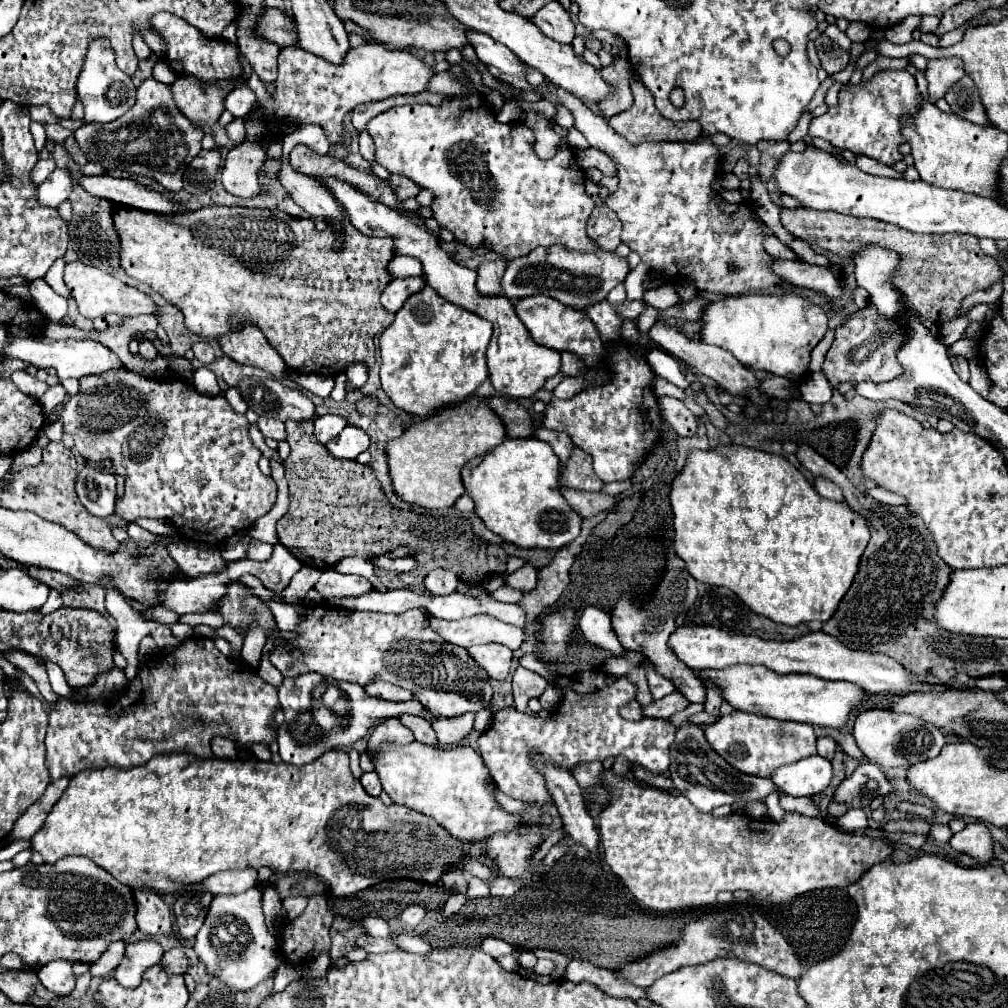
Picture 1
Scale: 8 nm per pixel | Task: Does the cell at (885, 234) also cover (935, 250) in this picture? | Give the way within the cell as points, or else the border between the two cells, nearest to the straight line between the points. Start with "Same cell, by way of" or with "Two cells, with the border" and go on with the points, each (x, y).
Same cell, by way of (910, 246)

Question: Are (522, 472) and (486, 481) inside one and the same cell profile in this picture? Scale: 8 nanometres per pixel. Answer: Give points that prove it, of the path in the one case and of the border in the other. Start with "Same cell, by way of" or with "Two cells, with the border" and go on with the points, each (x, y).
Same cell, by way of (504, 479)

